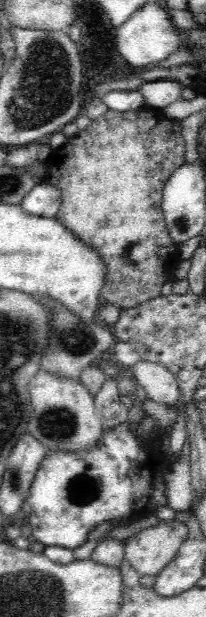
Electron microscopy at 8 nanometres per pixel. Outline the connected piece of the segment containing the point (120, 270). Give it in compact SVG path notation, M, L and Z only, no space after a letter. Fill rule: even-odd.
M147 107L120 112L108 109L83 130L79 130L62 146L53 149L45 160L45 181L61 192L62 204L56 214L58 219L80 242L94 246L105 264L104 288L100 290L102 302L119 310L150 301L162 295L166 282L172 280L182 261L180 248L170 236L161 207L163 186L168 177L186 163L186 142L182 135L180 120L162 113L161 108ZM132 244L144 244L148 258L142 262L123 265L124 250Z

